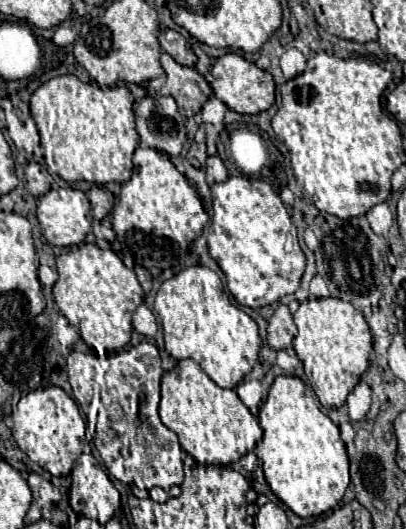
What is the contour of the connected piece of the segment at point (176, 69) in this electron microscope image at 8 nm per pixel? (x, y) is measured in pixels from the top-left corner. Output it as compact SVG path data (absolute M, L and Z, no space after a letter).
M165 52L161 54L161 66L165 72L149 82L147 94L151 98L173 96L183 116L195 116L211 96L211 86L207 80L195 68L177 64Z

